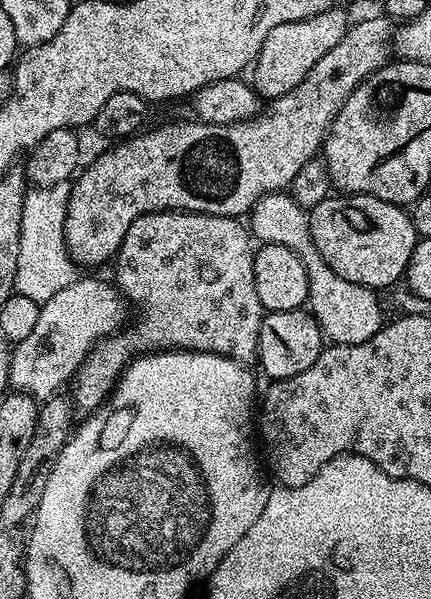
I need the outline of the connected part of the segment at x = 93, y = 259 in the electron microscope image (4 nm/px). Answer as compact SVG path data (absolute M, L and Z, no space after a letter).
M384 16L354 21L345 31L343 40L335 44L335 48L331 48L331 52L327 52L327 56L323 56L323 60L319 60L311 72L307 72L303 84L272 99L262 113L245 122L177 122L174 126L146 129L128 140L118 141L114 150L99 155L89 167L86 165L72 183L65 213L65 247L69 249L73 261L78 267L85 268L101 266L108 258L116 259L117 249L123 244L123 236L127 236L127 228L135 224L140 214L184 210L191 214L214 214L220 218L240 219L248 215L263 196L292 187L295 172L299 172L307 160L318 157L325 136L329 133L329 125L335 120L339 108L343 108L347 96L351 96L353 89L363 79L369 78L380 66L390 61L390 43L394 33L394 23Z

